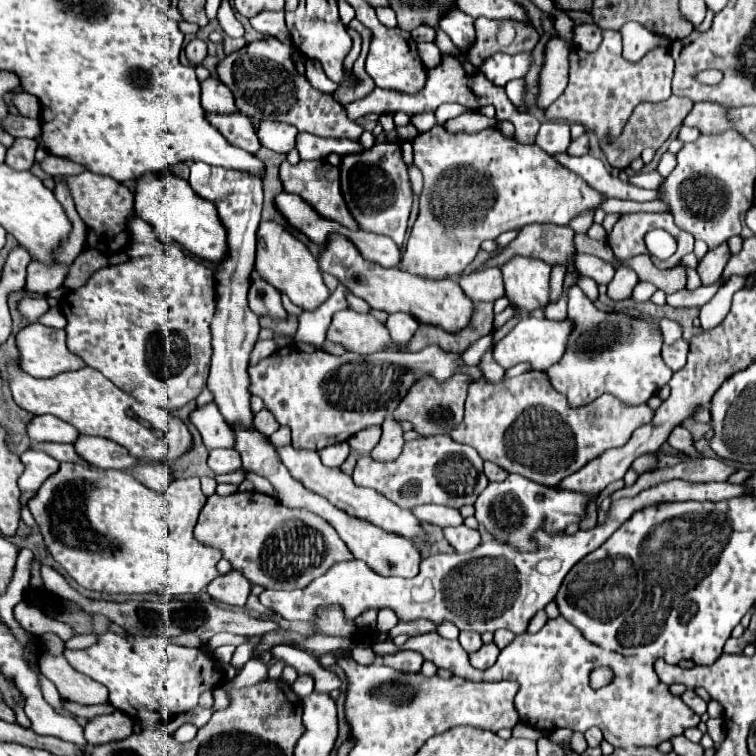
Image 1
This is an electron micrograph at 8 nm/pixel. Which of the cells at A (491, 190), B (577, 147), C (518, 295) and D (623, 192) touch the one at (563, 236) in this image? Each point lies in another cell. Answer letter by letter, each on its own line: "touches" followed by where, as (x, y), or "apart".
A: touches (543, 223)
B: apart
C: touches (528, 256)
D: apart

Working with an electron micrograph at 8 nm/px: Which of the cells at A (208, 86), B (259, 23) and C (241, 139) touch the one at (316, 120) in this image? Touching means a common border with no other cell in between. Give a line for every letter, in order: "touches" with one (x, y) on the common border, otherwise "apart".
A: touches (230, 92)
B: touches (279, 40)
C: touches (247, 116)

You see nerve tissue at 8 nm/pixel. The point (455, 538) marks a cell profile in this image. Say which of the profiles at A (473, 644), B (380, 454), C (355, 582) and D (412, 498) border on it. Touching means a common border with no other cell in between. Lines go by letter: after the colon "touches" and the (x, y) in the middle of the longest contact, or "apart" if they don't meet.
A: apart
B: apart
C: touches (469, 550)
D: apart

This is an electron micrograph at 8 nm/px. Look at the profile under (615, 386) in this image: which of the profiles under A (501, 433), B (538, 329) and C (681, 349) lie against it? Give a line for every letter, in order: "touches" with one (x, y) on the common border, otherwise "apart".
A: touches (589, 402)
B: touches (565, 344)
C: touches (664, 361)

